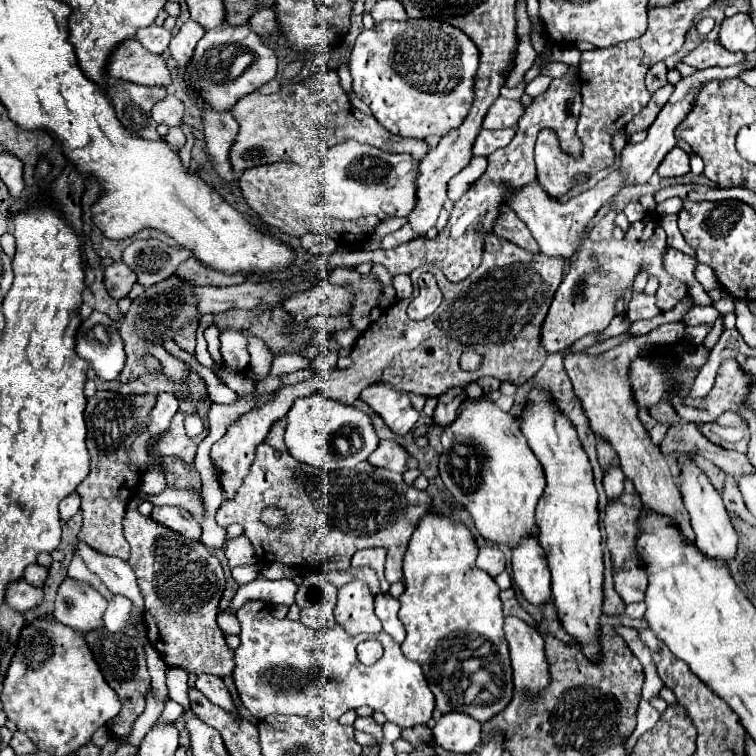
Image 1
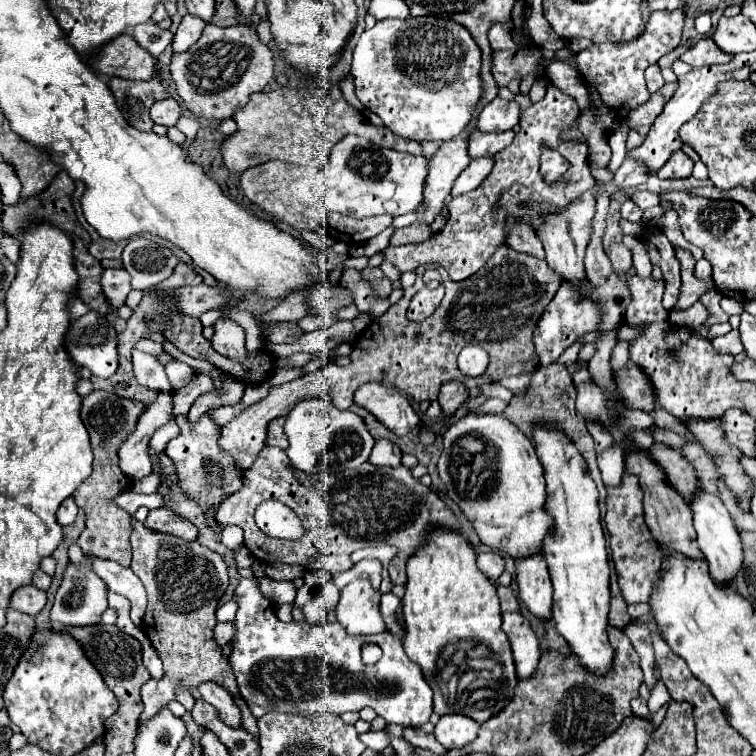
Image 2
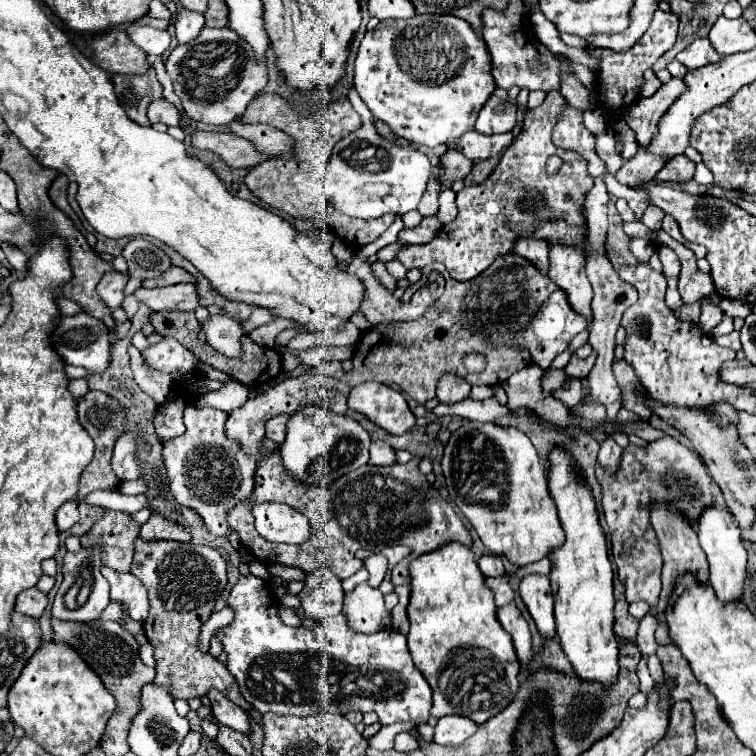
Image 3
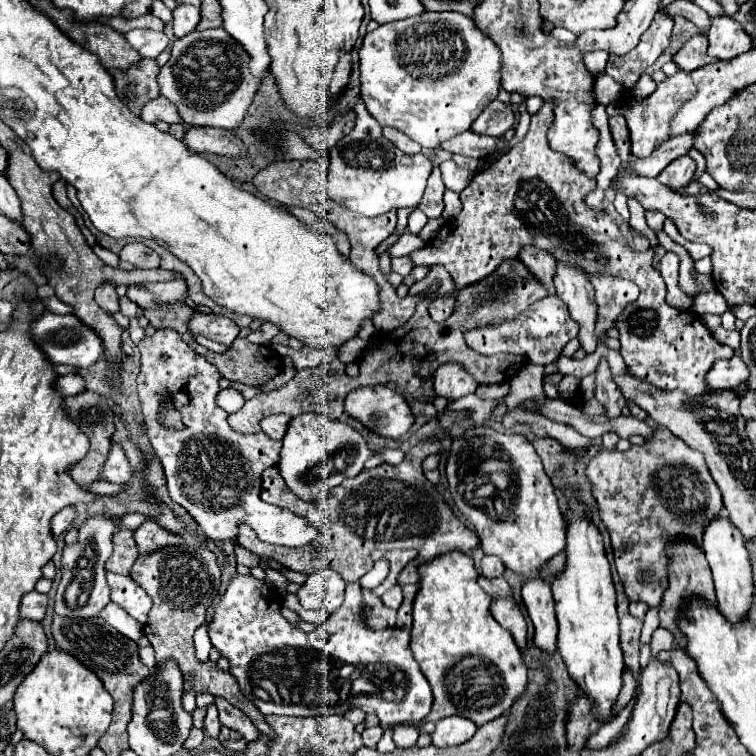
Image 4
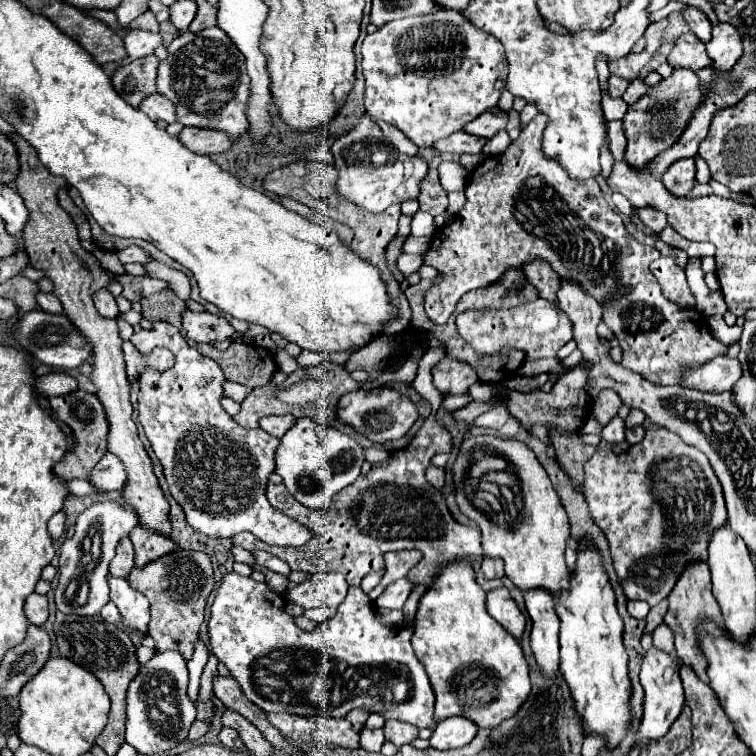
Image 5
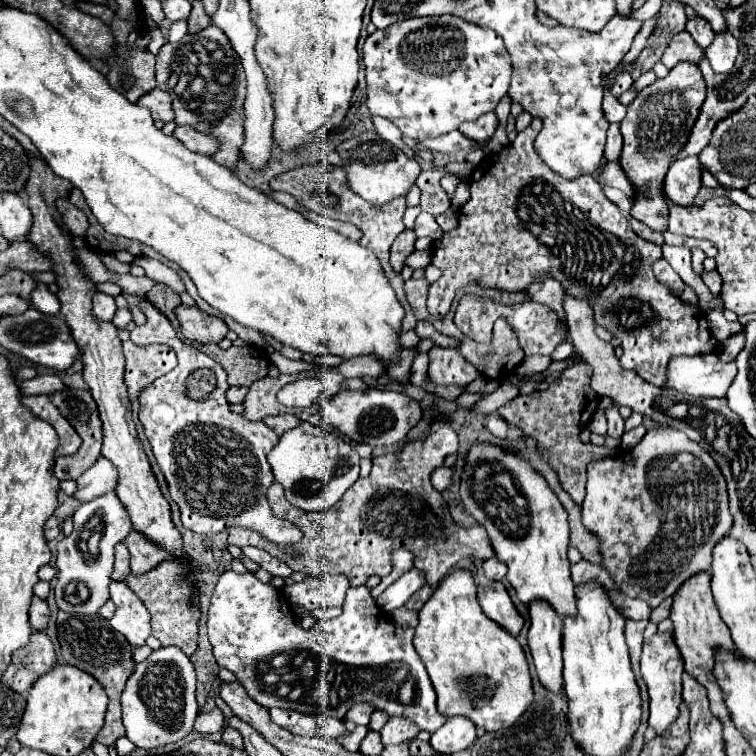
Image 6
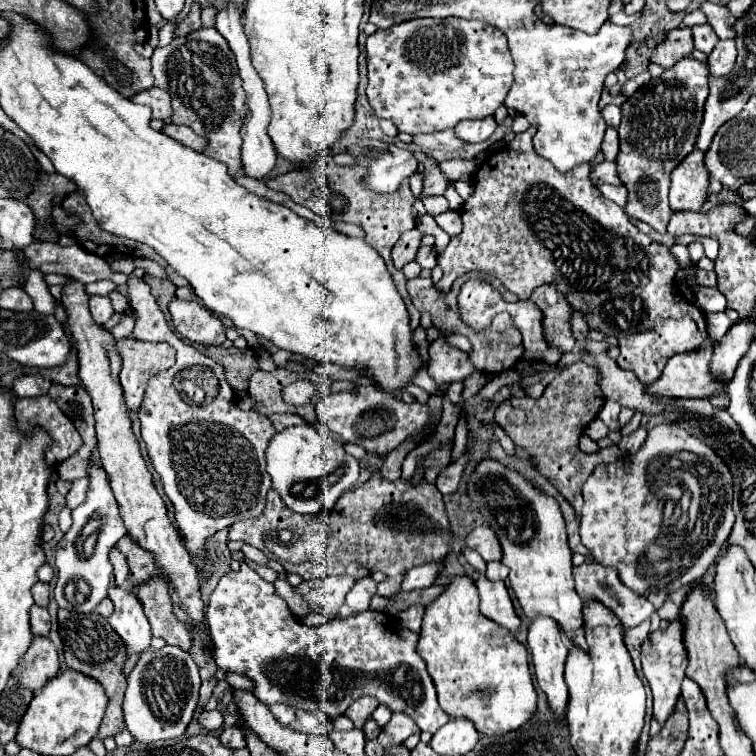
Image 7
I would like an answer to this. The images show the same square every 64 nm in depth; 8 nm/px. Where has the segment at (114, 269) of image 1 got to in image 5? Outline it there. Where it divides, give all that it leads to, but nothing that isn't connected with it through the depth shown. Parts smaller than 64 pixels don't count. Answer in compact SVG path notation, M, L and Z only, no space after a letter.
M100 288L96 294L94 294L94 304L98 308L98 312L104 316L104 318L116 318L120 314L118 306L116 306L116 300L114 296L110 294L108 288Z

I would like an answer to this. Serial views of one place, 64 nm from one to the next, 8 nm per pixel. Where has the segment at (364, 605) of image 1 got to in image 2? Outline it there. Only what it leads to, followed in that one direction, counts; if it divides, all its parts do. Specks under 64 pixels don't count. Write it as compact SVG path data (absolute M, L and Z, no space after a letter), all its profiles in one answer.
M354 580L340 592L336 618L348 634L378 634L384 632L384 620L378 610L380 592L368 580Z

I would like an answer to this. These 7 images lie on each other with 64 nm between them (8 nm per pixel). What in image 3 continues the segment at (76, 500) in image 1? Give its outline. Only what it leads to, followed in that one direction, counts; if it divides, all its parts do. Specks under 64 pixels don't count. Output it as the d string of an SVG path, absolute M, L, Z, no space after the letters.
M64 502L56 512L56 526L60 532L72 528L78 522L78 504L76 502Z

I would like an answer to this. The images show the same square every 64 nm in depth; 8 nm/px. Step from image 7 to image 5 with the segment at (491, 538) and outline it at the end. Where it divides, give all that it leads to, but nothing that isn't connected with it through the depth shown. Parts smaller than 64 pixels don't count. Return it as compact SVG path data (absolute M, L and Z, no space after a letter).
M428 416L424 426L418 430L414 440L406 448L396 450L392 460L376 464L368 474L362 474L354 484L336 494L336 500L332 500L330 508L320 508L320 510L296 504L296 498L284 488L280 476L272 472L266 488L268 502L274 508L288 512L290 516L294 516L294 520L308 526L314 532L314 538L302 548L280 548L280 546L268 546L258 538L254 538L252 533L244 531L234 536L232 542L234 546L242 546L250 552L266 550L282 558L292 570L302 570L308 574L330 572L330 570L340 572L346 576L350 586L358 586L368 572L382 568L384 566L382 554L386 550L416 548L422 552L424 560L420 560L408 572L406 578L412 580L414 584L428 586L432 576L448 560L482 556L478 528L458 524L448 512L448 506L440 490L436 490L424 478L424 470L430 466L430 458L436 452L450 452L450 448L452 448L450 434L436 424L434 416Z

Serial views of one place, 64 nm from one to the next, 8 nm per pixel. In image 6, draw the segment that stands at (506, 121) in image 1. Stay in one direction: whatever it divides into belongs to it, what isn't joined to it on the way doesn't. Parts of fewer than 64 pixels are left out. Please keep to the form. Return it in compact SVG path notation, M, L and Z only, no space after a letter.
M488 112L488 114L484 114L472 122L460 124L458 130L476 142L486 142L494 134L496 126L498 126L498 116L494 112Z

